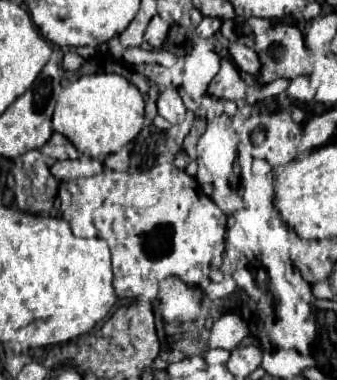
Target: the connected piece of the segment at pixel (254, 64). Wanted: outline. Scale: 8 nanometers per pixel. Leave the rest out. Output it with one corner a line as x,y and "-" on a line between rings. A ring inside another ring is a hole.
230,44
230,60
246,74
258,76
260,74
260,60
254,50
242,46
242,44

